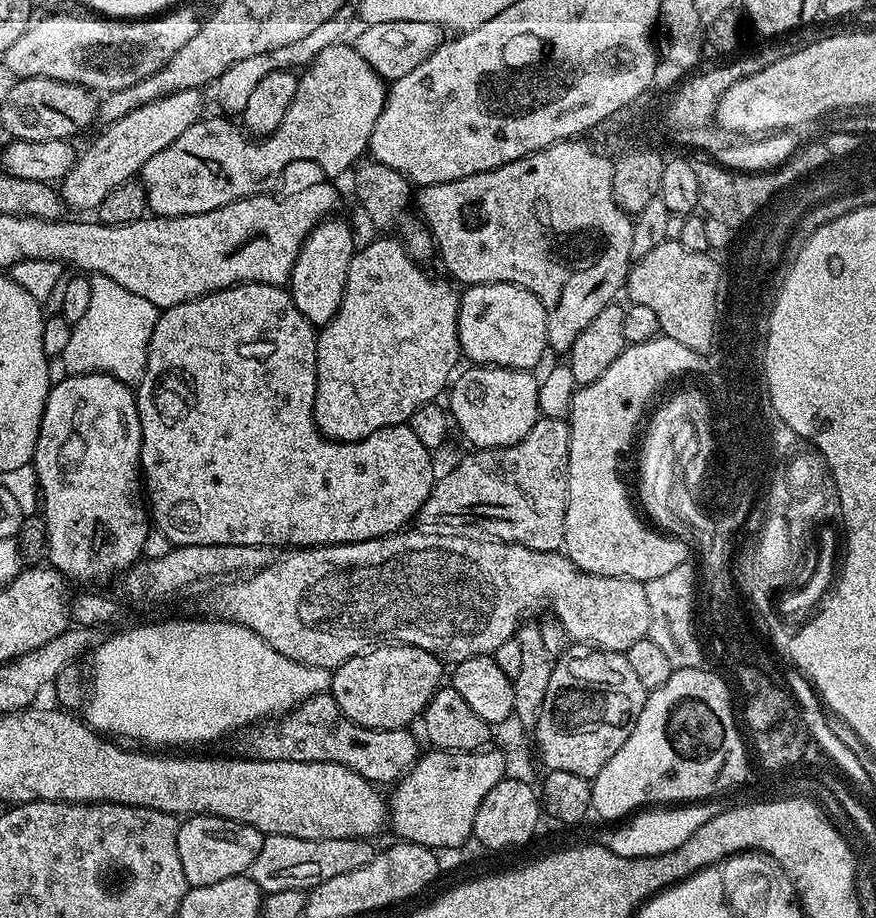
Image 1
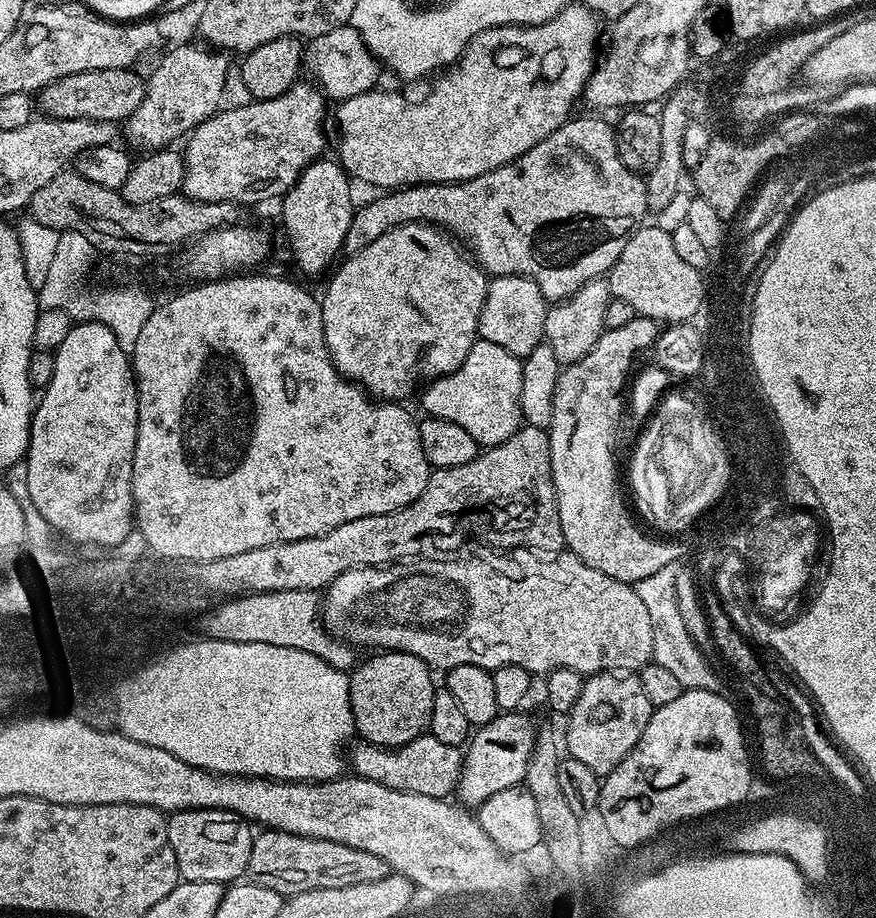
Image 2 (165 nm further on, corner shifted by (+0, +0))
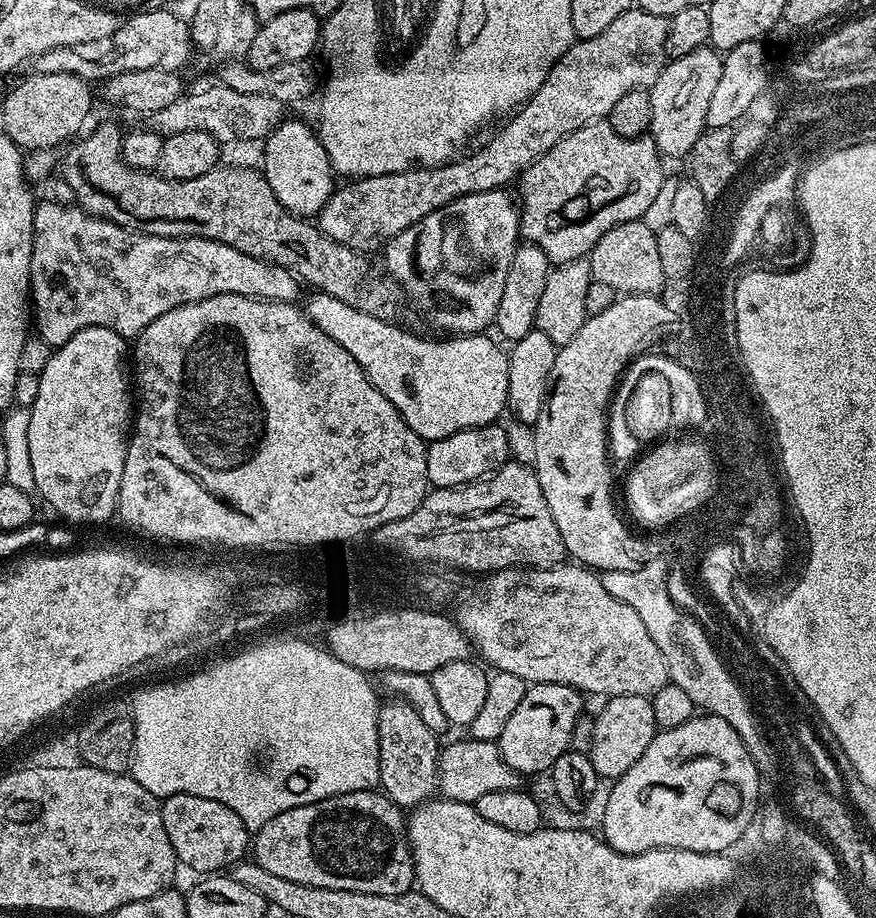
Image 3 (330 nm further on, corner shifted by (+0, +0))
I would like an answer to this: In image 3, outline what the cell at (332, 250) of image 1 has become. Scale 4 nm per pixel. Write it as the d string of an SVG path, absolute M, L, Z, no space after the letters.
M285 118L280 121L272 133L262 141L264 147L264 177L270 182L270 190L274 190L274 198L282 202L282 206L301 218L315 217L326 206L326 202L334 191L334 173L332 163L322 146L319 135L308 124L300 120Z

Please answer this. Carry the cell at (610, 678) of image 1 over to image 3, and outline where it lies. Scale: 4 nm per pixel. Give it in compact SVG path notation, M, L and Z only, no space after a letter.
M613 696L596 716L592 724L592 752L590 759L597 777L608 776L609 781L618 779L634 762L640 753L650 746L658 731L652 701L647 696Z

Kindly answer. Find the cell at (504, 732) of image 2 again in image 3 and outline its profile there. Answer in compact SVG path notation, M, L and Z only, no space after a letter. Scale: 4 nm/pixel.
M534 684L522 698L518 710L506 722L498 741L502 758L515 772L547 773L558 757L569 751L572 735L576 732L576 719L584 708L585 697L577 688L565 684Z

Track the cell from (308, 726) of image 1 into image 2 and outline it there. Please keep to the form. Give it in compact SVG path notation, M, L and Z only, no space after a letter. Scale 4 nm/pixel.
M430 734L414 738L410 743L397 748L380 748L377 744L367 742L356 742L352 746L352 753L346 756L351 771L370 782L390 786L390 790L426 794L430 798L443 800L455 793L460 771L464 769L464 752L457 746L438 742L438 738Z

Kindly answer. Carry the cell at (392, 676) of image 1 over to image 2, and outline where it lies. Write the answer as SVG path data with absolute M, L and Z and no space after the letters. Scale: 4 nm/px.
M384 650L369 656L369 660L361 659L348 676L350 706L359 739L380 748L397 748L425 735L432 722L437 689L432 684L433 669L409 652Z

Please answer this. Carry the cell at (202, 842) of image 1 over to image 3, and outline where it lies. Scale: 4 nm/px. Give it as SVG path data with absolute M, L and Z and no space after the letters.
M174 794L173 796L163 797L160 805L160 813L162 814L162 826L166 826L166 838L170 838L170 846L174 850L177 861L181 865L184 864L188 868L193 868L194 871L200 872L196 874L220 874L225 870L231 869L233 865L243 861L246 854L244 851L249 851L250 848L250 829L242 822L242 818L238 818L238 814L234 814L234 810L230 810L230 806L226 806L222 802L214 802L210 798L198 798L194 794Z

